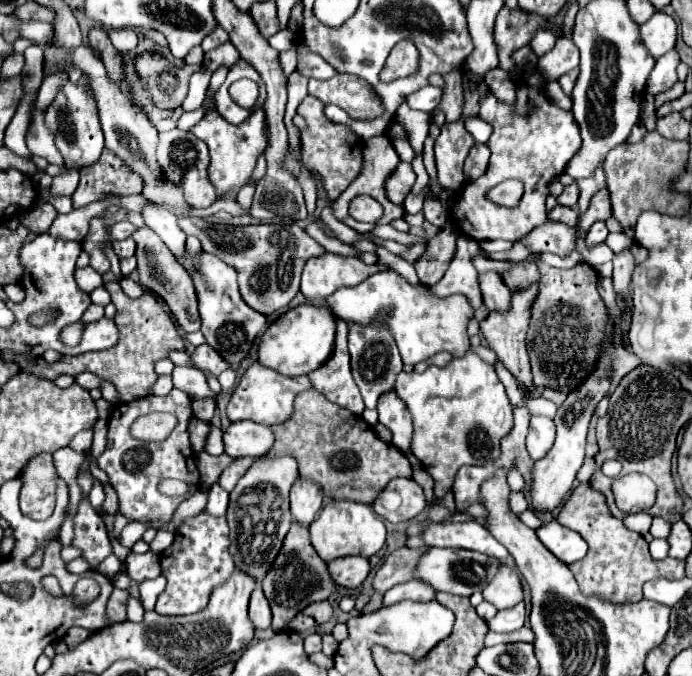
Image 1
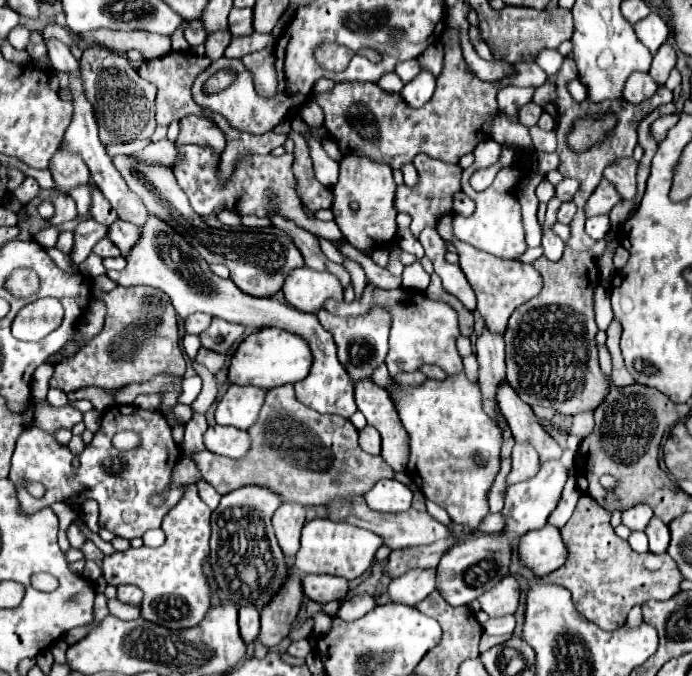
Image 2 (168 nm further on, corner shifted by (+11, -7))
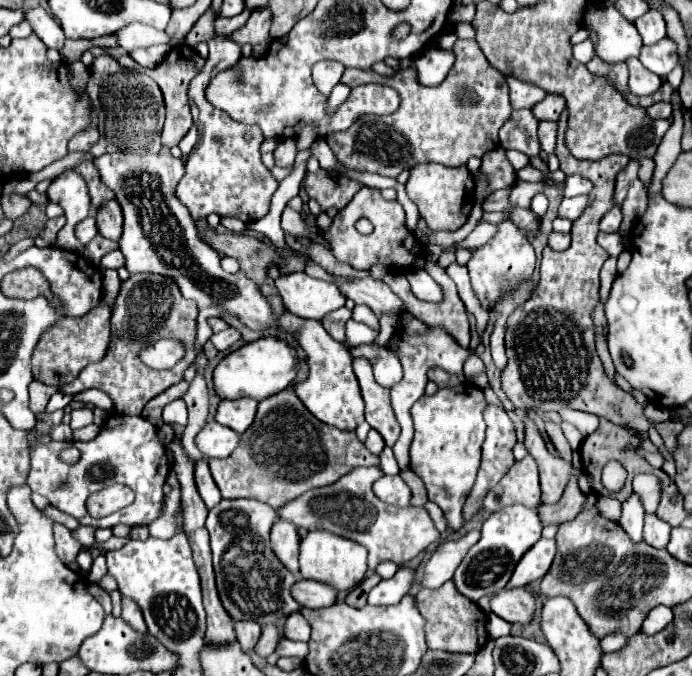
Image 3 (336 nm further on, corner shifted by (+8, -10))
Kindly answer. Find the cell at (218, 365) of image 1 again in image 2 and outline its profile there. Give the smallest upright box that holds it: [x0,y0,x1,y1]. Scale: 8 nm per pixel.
[195,348,225,374]

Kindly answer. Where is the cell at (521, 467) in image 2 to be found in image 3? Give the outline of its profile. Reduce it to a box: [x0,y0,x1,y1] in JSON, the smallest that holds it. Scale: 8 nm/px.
[484,455,540,513]

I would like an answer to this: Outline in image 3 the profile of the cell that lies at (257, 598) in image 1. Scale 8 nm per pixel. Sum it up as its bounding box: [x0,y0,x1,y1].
[234,621,260,651]

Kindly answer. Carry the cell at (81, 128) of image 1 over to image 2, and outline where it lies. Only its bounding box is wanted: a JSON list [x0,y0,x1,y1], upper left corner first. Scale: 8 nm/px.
[49,144,89,194]

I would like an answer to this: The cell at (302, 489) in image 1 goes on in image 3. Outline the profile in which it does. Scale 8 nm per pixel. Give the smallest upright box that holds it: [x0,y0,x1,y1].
[270,519,300,573]

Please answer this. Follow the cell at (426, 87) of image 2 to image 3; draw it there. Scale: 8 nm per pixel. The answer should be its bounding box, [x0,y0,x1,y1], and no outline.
[414,47,456,87]

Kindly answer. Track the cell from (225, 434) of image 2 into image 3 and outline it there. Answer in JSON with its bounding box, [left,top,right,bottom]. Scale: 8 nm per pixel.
[196,421,240,457]

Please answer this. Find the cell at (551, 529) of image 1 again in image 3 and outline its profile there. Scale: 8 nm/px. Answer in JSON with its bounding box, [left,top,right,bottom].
[508,539,556,589]

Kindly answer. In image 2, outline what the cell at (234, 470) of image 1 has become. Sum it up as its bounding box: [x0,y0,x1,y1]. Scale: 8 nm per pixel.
[193,384,395,506]

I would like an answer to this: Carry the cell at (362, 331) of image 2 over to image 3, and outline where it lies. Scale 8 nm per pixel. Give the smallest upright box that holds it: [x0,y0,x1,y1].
[322,307,350,343]

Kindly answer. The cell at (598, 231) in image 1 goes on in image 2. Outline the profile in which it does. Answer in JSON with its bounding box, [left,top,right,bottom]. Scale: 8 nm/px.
[585,216,609,240]

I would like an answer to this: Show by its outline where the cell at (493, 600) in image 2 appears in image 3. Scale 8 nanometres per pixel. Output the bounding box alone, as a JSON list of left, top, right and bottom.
[490,589,534,625]

